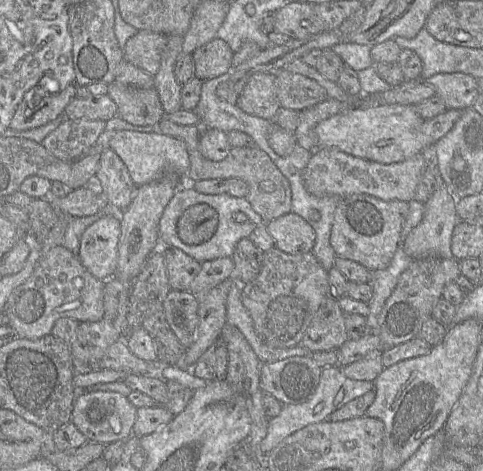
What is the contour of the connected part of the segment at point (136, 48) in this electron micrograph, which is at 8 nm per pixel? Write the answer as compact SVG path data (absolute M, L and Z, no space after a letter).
M139 30L128 39L124 47L124 59L155 76L160 68L161 56L169 35Z

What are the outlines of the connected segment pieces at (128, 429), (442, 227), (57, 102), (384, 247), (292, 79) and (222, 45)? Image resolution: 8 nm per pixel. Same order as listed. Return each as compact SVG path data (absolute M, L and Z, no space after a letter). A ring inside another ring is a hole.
M91 391L78 396L73 405L71 422L89 441L108 445L116 441L125 441L133 435L137 407L126 396L115 391Z
M432 161L432 172L437 181L437 189L424 204L425 210L421 222L412 229L403 244L404 252L413 260L424 259L432 256L451 259L452 233L455 225L460 221L456 212L457 198L447 189L438 167Z
M37 84L24 95L10 122L9 128L16 131L26 131L53 121L58 116L64 114L64 110L69 102L77 97L76 86L76 84L69 84L56 94L48 94Z
M368 194L342 197L334 213L330 242L338 257L356 261L369 271L386 268L398 247L409 202L384 201Z
M287 70L278 71L275 75L281 108L303 111L328 98L322 86L304 75Z
M214 38L192 53L195 77L206 81L230 73L233 69L233 55L228 43Z

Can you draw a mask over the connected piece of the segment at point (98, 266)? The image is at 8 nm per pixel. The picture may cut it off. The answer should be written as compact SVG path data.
M104 214L81 237L79 259L100 280L106 281L115 275L121 231L121 221Z

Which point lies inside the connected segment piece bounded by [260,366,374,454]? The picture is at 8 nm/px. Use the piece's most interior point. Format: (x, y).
(293, 417)

